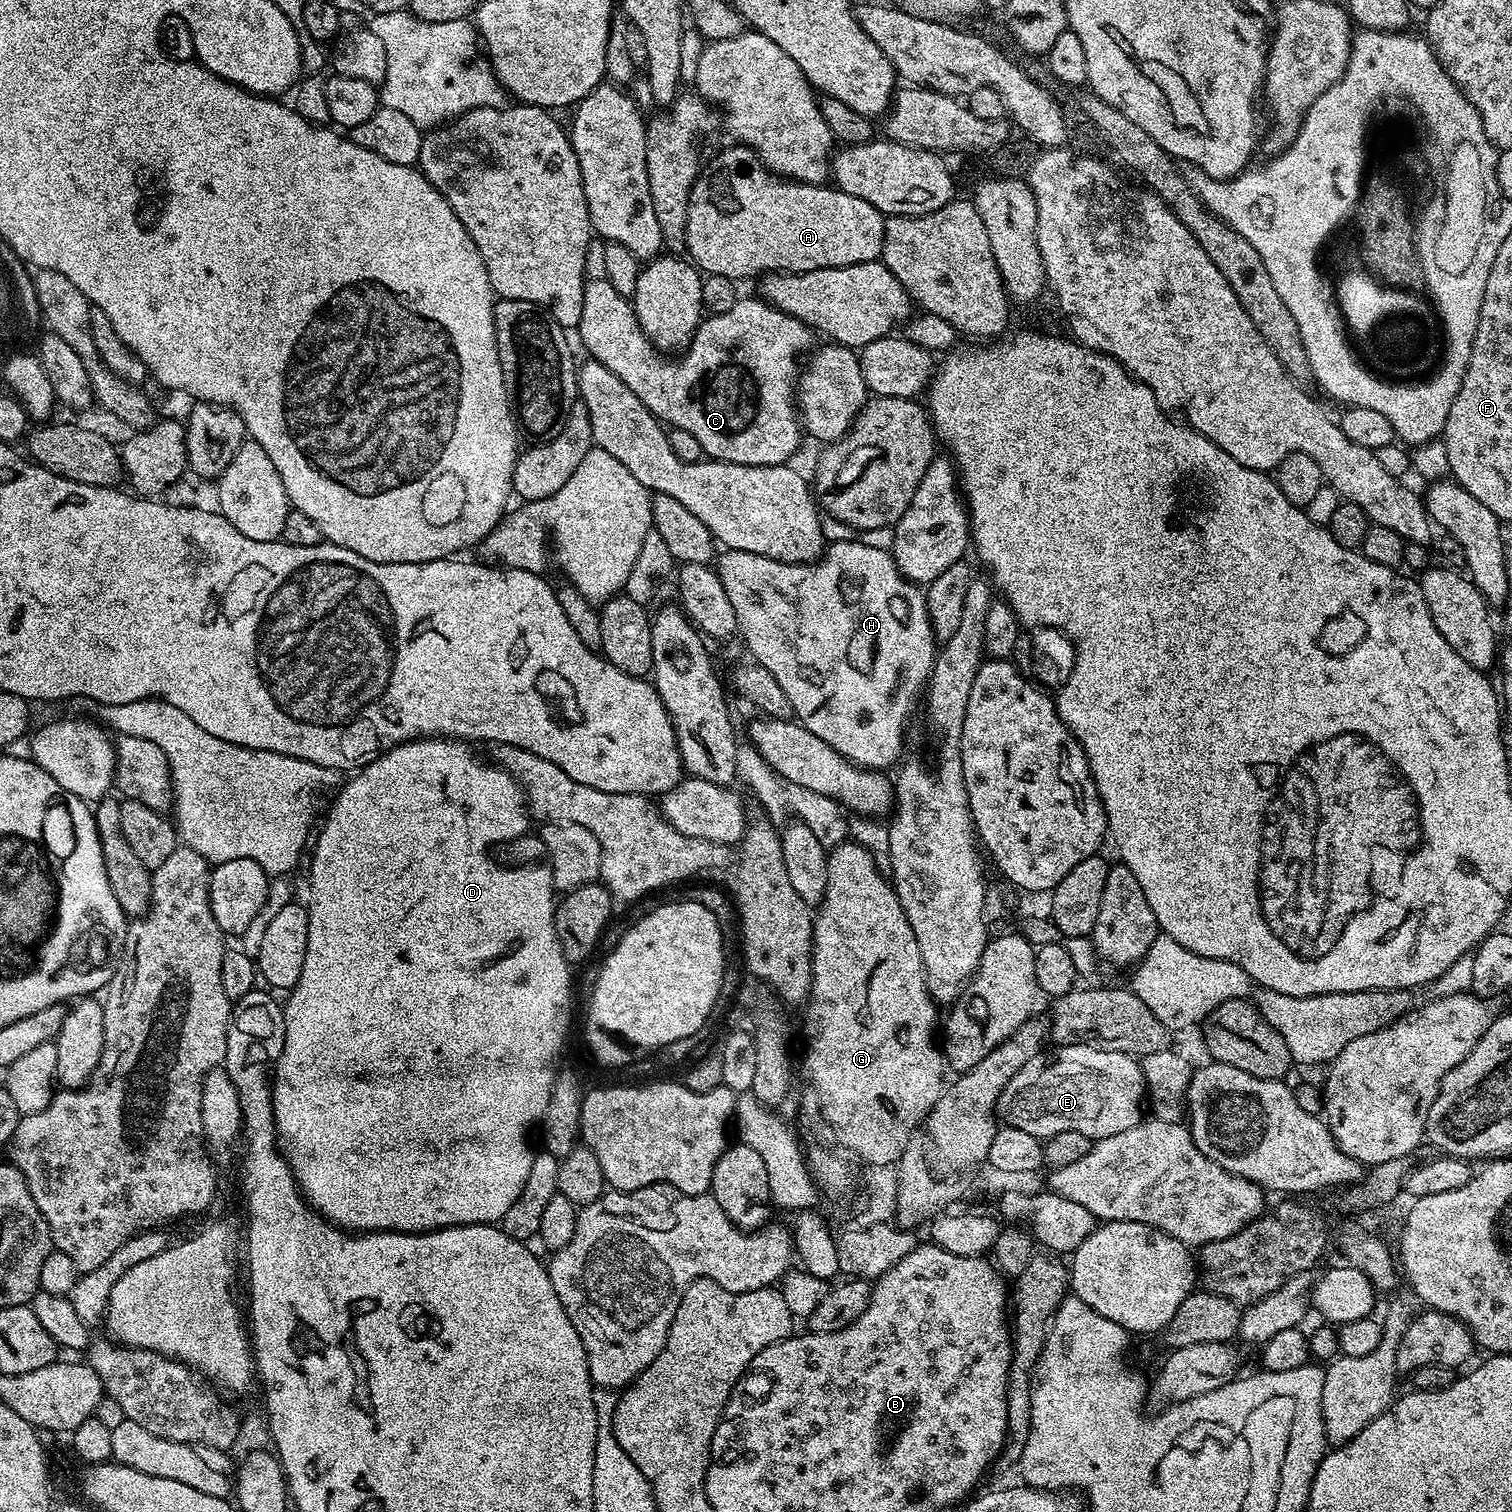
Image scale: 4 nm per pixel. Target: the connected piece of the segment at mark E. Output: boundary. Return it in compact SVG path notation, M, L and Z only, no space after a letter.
M1061 1044L1041 1050L1010 1078L1010 1082L1006 1082L996 1103L996 1114L1004 1124L1014 1126L1014 1130L1026 1130L1026 1134L1041 1140L1071 1130L1085 1134L1095 1142L1122 1134L1140 1123L1140 1106L1143 1107L1145 1094L1144 1075L1135 1057L1125 1052L1106 1051L1092 1044Z

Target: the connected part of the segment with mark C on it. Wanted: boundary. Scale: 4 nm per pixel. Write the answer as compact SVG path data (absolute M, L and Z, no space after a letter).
M606 279L588 280L584 286L578 335L588 351L587 355L602 362L610 374L618 374L618 378L622 378L622 382L630 386L634 394L638 394L638 402L642 402L642 406L646 406L646 410L650 410L657 420L672 428L686 430L693 438L698 438L698 446L702 446L705 457L731 464L770 466L787 464L796 453L802 437L802 421L794 399L796 381L802 371L800 355L813 347L814 332L807 324L784 313L782 309L761 298L737 299L734 310L701 319L688 347L673 358L652 347L629 297L618 294L618 290L614 290Z

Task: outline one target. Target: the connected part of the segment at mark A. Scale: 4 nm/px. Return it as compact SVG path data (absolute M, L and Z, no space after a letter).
M739 142L731 146L733 148L722 149L709 164L707 161L703 165L690 190L686 214L686 252L701 273L710 276L722 274L743 282L747 276L760 278L769 272L806 272L881 259L886 217L870 206L870 202L854 198L854 194L846 194L835 186L785 180L770 171L754 149Z

